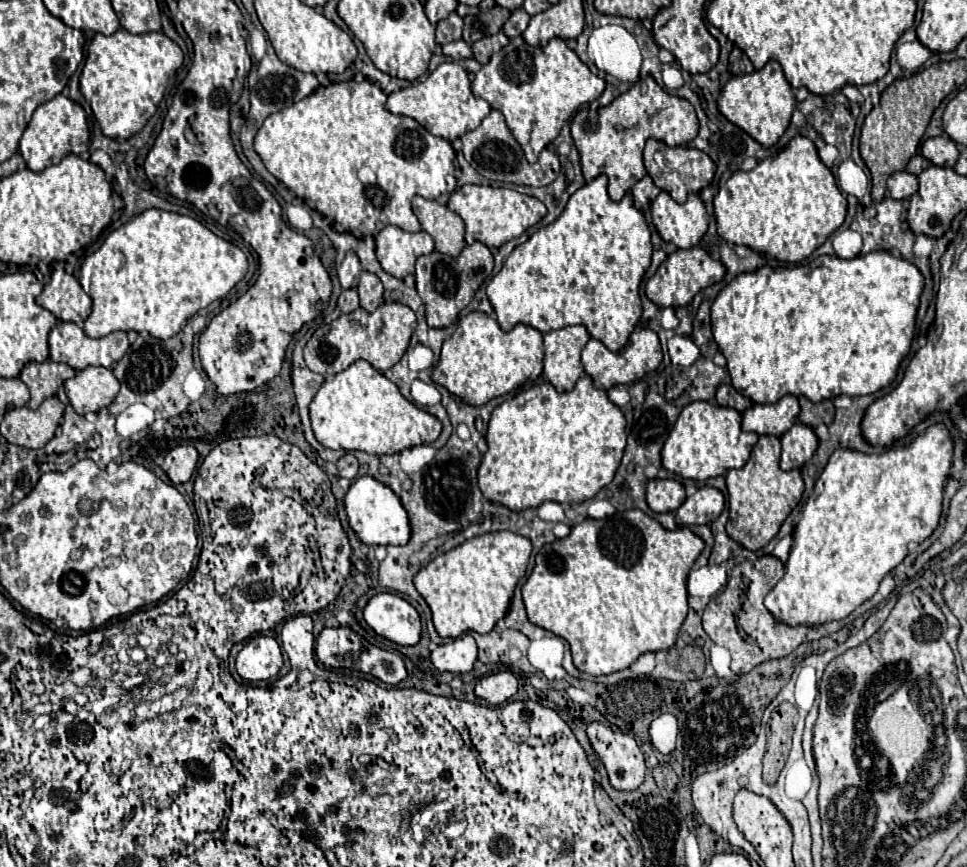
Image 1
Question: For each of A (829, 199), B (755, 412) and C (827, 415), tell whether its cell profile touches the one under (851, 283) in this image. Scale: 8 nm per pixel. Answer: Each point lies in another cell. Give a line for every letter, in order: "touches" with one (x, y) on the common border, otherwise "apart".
A: touches (789, 263)
B: touches (778, 399)
C: touches (812, 400)

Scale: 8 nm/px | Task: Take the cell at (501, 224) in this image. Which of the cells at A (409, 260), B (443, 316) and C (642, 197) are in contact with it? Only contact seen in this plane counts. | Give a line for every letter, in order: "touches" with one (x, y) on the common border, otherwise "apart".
A: apart
B: touches (481, 242)
C: apart

